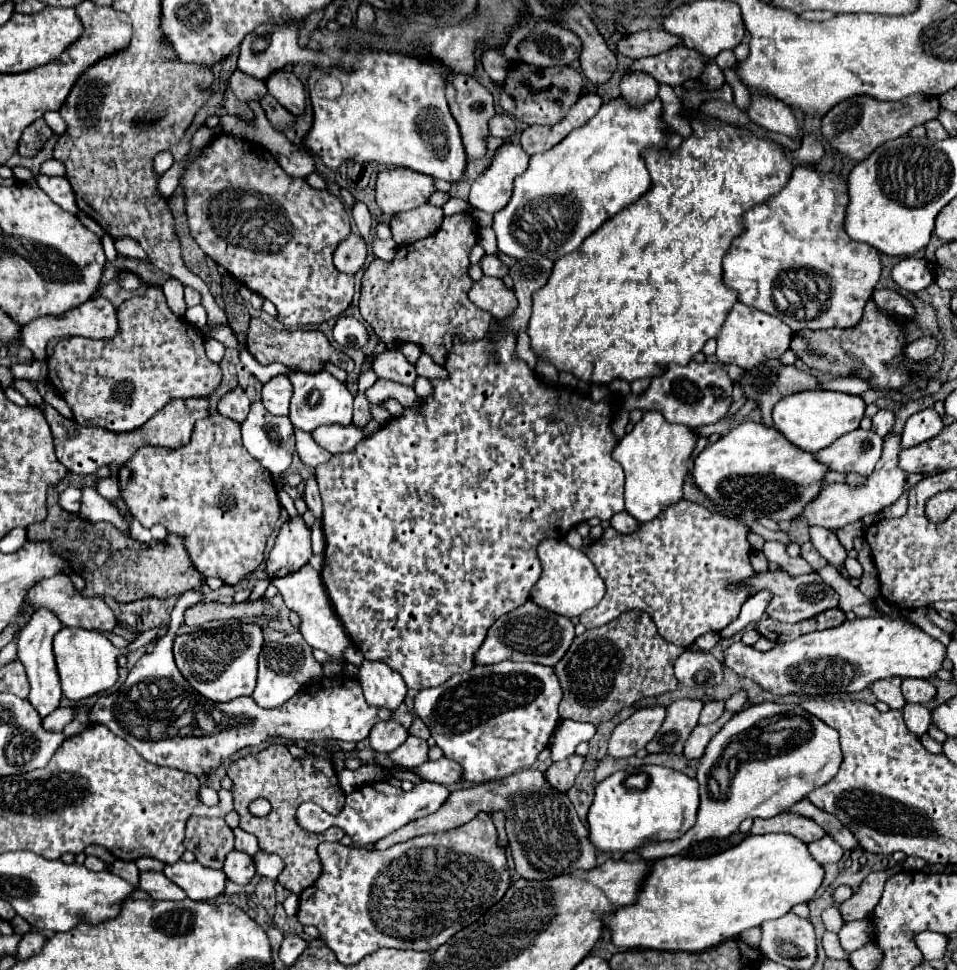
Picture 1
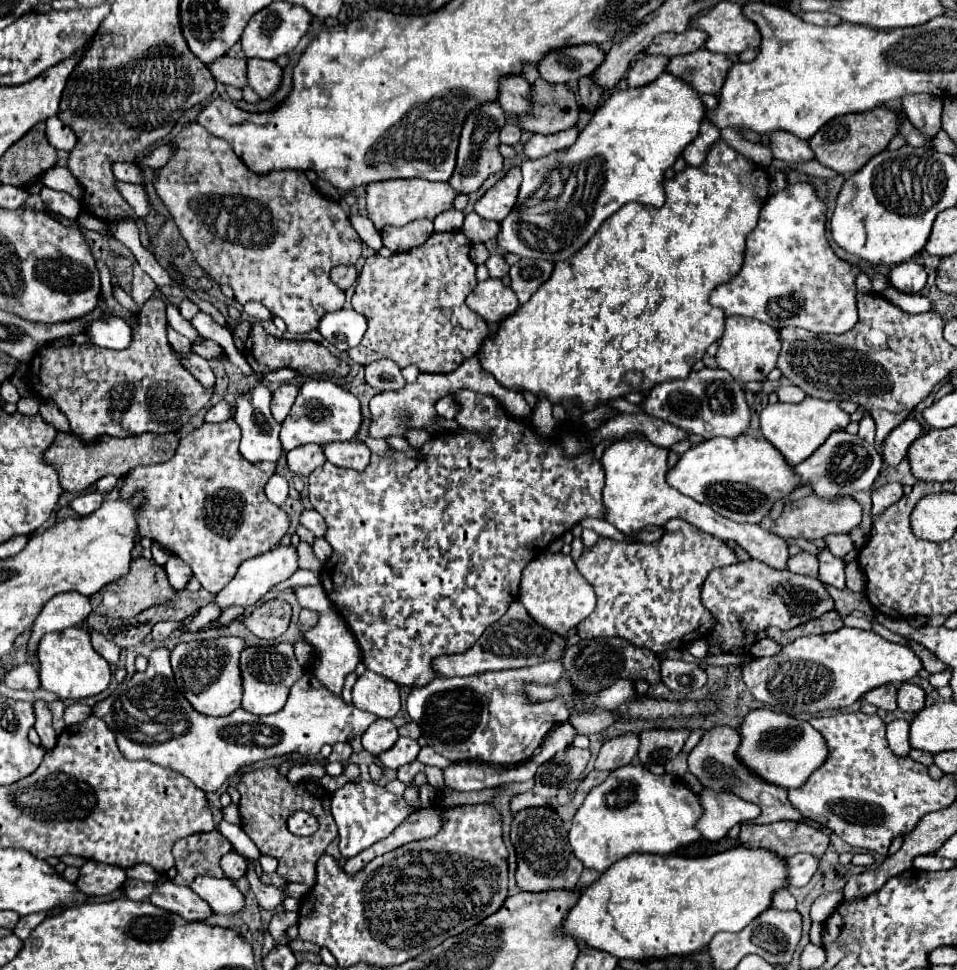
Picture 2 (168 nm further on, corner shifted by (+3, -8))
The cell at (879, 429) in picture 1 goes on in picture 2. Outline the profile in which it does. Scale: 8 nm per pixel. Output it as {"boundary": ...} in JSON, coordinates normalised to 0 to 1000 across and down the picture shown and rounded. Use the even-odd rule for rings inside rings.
{"boundary":[[[904,428],[904,430],[900,432],[900,436],[898,436],[898,451],[902,451],[904,455],[914,457],[914,455],[912,455],[912,453],[914,453],[914,434],[912,434],[910,428]]]}

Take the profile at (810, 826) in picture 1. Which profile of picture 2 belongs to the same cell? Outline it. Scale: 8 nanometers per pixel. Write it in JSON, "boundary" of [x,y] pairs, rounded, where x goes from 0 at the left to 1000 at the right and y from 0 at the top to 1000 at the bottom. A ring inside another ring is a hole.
{"boundary":[[[827,846],[804,848],[804,851],[778,848],[774,851],[772,867],[783,875],[801,873],[820,886],[837,877],[858,884],[866,873],[864,859],[856,859],[841,848],[827,848]]]}

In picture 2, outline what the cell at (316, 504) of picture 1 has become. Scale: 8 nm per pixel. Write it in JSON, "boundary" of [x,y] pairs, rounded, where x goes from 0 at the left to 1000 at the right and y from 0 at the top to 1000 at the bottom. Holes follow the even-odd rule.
{"boundary":[[[319,525],[315,529],[315,541],[319,541],[329,554],[338,554],[340,552],[340,537],[329,525]]]}

